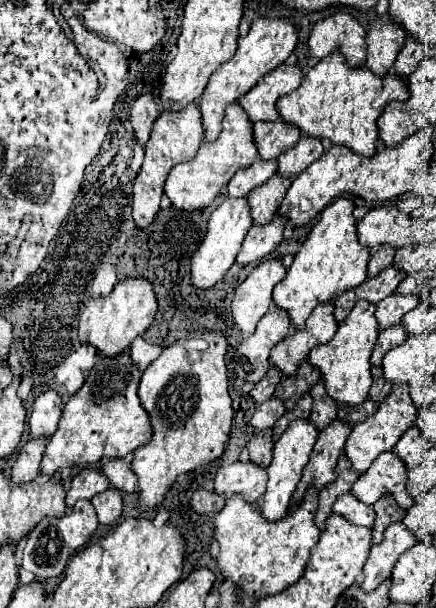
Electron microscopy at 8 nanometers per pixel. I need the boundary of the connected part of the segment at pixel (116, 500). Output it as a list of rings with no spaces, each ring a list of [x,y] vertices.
[[[115,488],[101,492],[91,502],[95,506],[95,512],[97,512],[97,518],[101,524],[113,524],[123,514],[123,498],[121,498],[119,490],[115,490]]]

